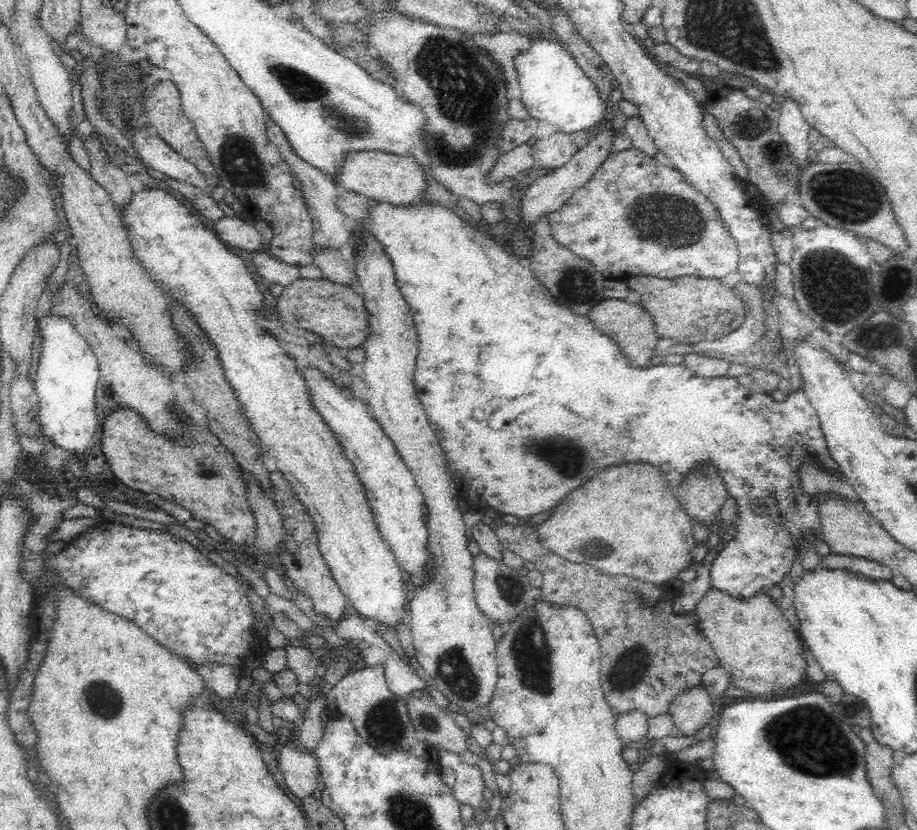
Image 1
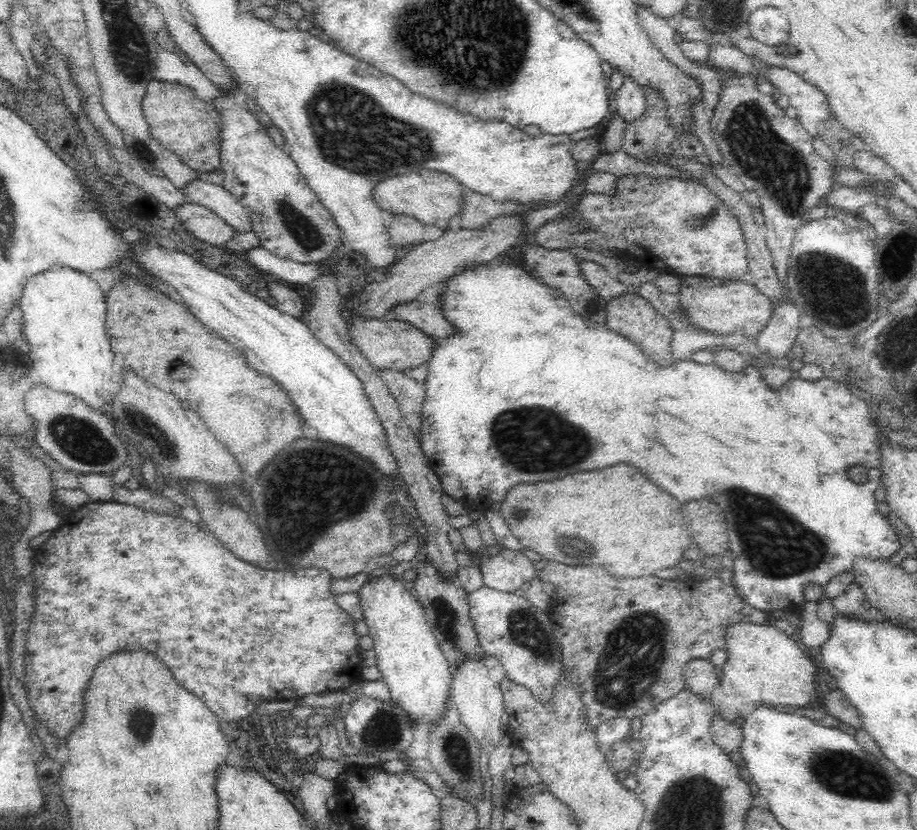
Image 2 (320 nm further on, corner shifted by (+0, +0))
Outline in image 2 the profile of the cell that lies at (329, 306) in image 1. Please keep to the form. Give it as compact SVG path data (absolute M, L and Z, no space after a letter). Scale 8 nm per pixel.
M353 317L349 335L351 341L376 371L388 370L402 373L409 368L426 365L435 351L436 339L406 321L386 322L383 319L366 320L362 317Z

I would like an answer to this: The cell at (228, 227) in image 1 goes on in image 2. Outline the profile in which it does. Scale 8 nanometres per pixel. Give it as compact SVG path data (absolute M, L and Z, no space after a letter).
M190 202L178 204L172 210L186 230L201 241L219 245L234 236L234 229L209 208Z

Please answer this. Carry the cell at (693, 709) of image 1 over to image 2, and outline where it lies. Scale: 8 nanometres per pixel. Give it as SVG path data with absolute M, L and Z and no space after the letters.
M708 658L688 660L683 668L683 677L685 678L685 686L705 698L709 698L714 686L720 684L715 666Z

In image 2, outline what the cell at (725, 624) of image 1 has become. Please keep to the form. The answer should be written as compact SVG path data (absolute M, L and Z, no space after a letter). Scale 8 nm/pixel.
M736 623L727 628L728 640L725 649L729 654L723 664L719 682L722 688L720 713L730 722L741 725L742 718L748 710L757 706L806 706L815 699L814 678L818 661L807 656L806 649L783 631L773 625L759 625L754 623Z

